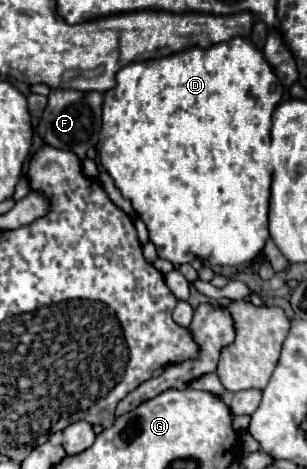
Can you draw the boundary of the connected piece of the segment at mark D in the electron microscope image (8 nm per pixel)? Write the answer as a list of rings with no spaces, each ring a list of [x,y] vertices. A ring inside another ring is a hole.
[[[234,37],[230,41],[212,45],[208,49],[194,47],[162,59],[138,61],[122,67],[116,73],[116,87],[106,91],[102,107],[102,129],[96,145],[100,163],[112,175],[120,193],[132,201],[132,207],[146,223],[150,241],[156,245],[158,257],[170,263],[192,263],[194,259],[208,261],[210,265],[230,265],[238,267],[246,261],[252,261],[264,247],[268,239],[268,199],[270,199],[270,181],[272,181],[272,161],[270,161],[270,127],[272,111],[282,99],[282,83],[274,77],[274,69],[266,61],[264,53],[246,37]]]

